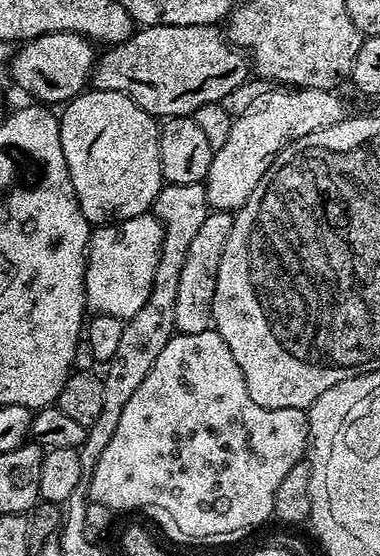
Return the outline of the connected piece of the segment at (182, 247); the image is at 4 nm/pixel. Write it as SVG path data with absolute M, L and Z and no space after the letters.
M200 182L195 184L165 184L155 196L151 207L153 217L161 222L163 228L163 244L159 264L155 268L155 280L151 284L151 296L147 296L147 304L135 312L125 322L123 341L115 352L115 356L107 363L103 374L103 412L99 412L99 420L91 424L85 432L85 444L77 450L82 475L93 473L99 456L103 456L103 448L115 433L115 424L119 424L119 416L123 416L123 408L127 400L143 380L147 380L147 372L159 360L159 352L167 348L173 339L177 325L175 324L175 295L179 292L179 276L183 272L183 264L187 260L187 248L191 248L191 240L199 233L203 220L211 213L211 207L205 187Z

